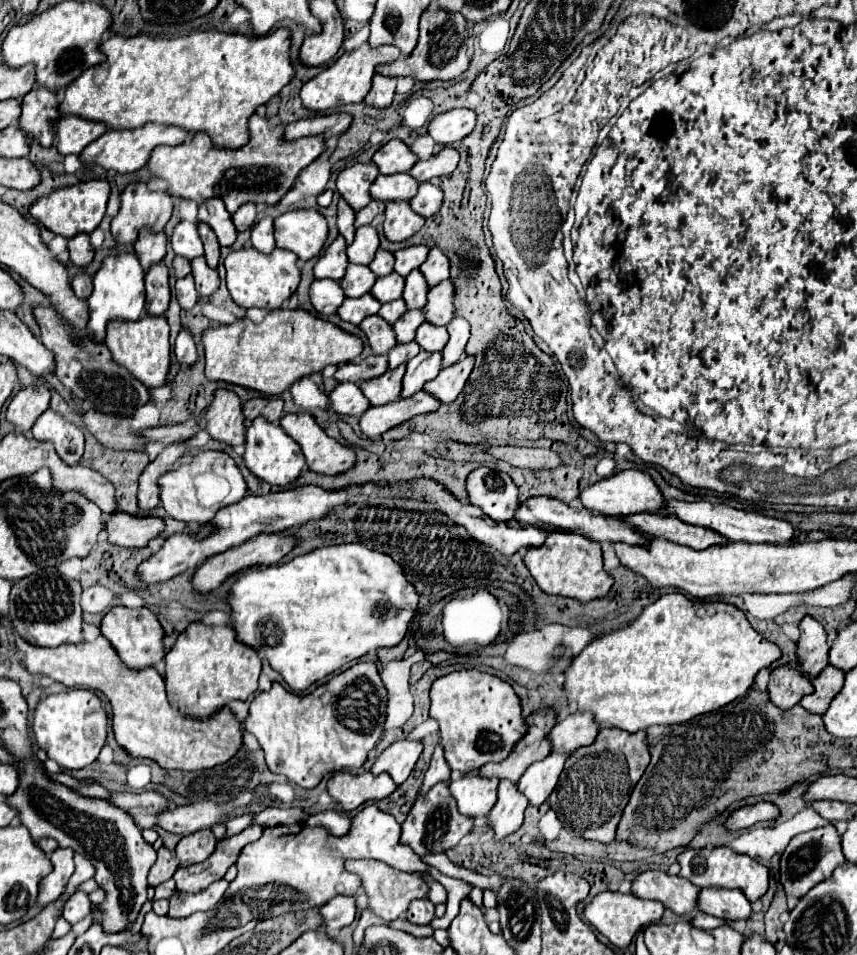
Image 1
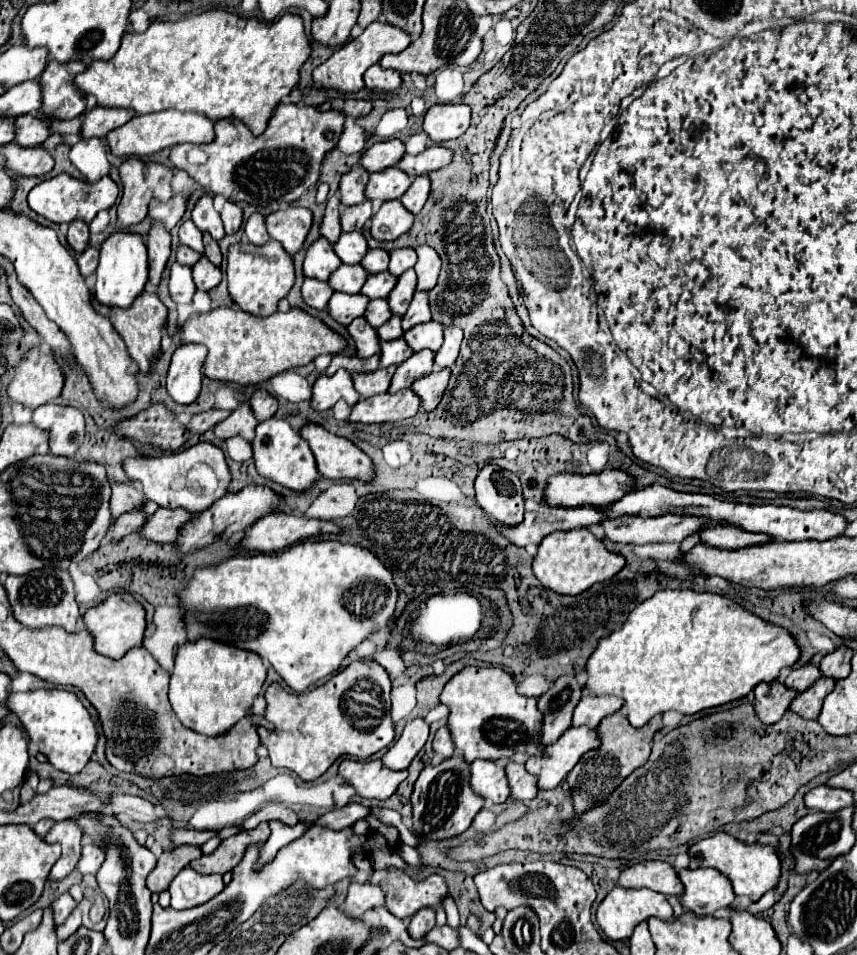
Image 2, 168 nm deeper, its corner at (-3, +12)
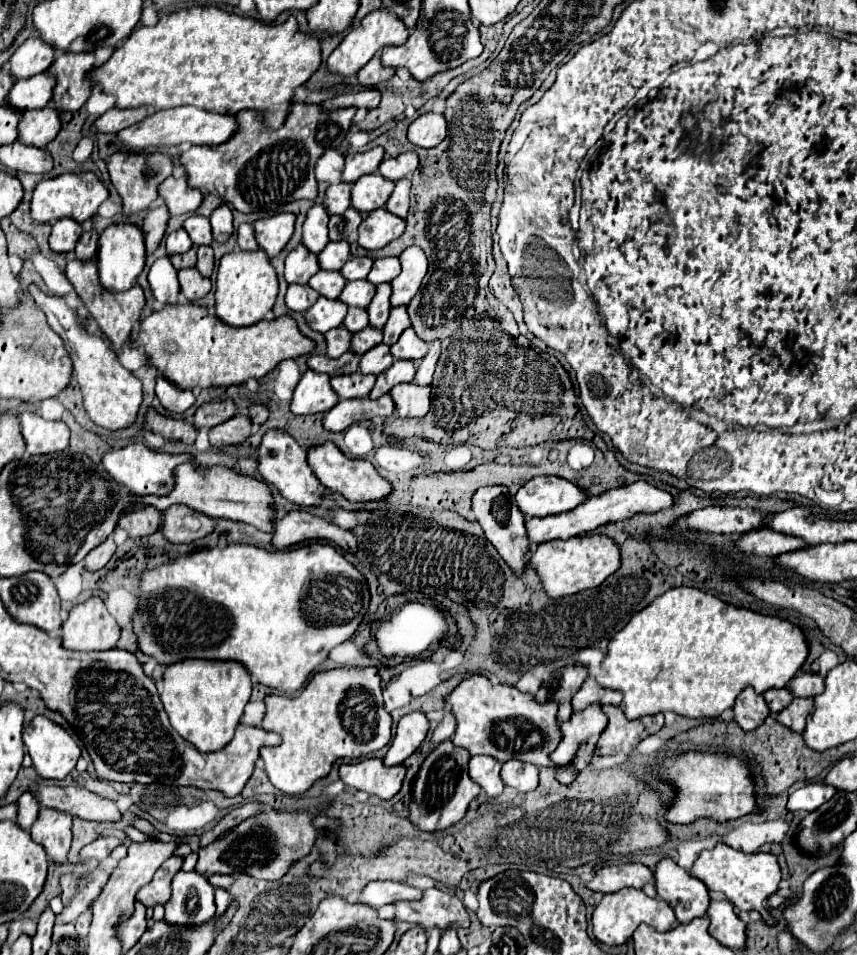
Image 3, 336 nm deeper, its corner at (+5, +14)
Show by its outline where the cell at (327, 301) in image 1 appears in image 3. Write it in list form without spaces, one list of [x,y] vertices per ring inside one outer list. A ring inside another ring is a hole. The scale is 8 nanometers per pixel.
[[[290,284],[288,292],[286,292],[286,306],[296,312],[306,312],[318,300],[318,296],[320,294],[316,290],[312,290],[310,286]]]

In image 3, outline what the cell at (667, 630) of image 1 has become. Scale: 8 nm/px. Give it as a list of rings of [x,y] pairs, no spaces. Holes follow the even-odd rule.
[[[670,588],[644,610],[636,612],[630,622],[612,636],[596,682],[624,694],[622,710],[628,720],[668,710],[688,718],[712,718],[732,708],[736,696],[746,686],[752,686],[758,694],[764,694],[768,688],[786,686],[806,656],[808,642],[798,626],[776,616],[762,616],[746,608],[730,606],[698,588]]]

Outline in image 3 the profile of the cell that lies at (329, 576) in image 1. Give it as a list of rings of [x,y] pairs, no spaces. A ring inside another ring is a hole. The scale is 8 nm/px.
[[[230,544],[226,548],[206,548],[206,550],[198,550],[192,552],[188,556],[180,556],[176,558],[176,562],[172,564],[164,564],[158,566],[156,570],[146,570],[142,574],[142,592],[140,592],[140,612],[134,616],[134,632],[138,636],[138,644],[140,650],[144,654],[156,656],[158,662],[162,664],[172,664],[184,658],[210,658],[210,660],[236,660],[242,662],[248,672],[264,686],[276,688],[284,694],[294,694],[296,690],[302,688],[302,684],[308,680],[308,676],[312,674],[312,670],[322,664],[330,650],[342,642],[346,642],[356,628],[360,626],[360,622],[364,620],[366,612],[370,606],[370,592],[368,592],[368,582],[364,578],[364,574],[352,566],[334,546],[330,544],[306,544],[300,548],[290,548],[290,550],[276,550],[276,552],[268,552],[250,544]]]

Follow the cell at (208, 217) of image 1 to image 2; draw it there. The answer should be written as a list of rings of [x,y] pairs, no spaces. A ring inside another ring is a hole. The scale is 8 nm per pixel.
[[[202,196],[194,210],[192,210],[192,222],[196,224],[196,228],[200,228],[202,232],[208,232],[214,240],[224,238],[224,226],[222,226],[222,218],[220,214],[214,210],[212,206],[212,196]]]

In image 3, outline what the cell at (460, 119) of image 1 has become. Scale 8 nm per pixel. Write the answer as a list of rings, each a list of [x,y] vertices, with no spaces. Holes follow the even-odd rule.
[[[438,112],[420,114],[408,128],[408,140],[420,148],[434,148],[438,146],[448,134],[446,118]]]

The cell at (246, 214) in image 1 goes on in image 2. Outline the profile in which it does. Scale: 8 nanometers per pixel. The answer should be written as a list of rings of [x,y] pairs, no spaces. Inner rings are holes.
[[[226,202],[222,212],[220,212],[220,216],[222,216],[222,222],[224,222],[226,234],[238,232],[238,228],[242,224],[242,210],[234,202]]]

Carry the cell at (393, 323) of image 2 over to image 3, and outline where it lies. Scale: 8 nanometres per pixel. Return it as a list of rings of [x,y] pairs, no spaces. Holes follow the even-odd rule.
[[[372,326],[356,332],[356,334],[352,336],[352,352],[364,354],[364,352],[370,350],[372,346],[380,344],[380,342],[382,342],[382,336],[384,336],[382,330],[380,330],[380,328],[372,328]]]

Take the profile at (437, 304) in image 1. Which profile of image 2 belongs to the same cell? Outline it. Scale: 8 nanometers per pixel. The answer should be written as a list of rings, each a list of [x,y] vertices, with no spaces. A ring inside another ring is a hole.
[[[416,292],[408,312],[402,316],[402,328],[404,332],[410,330],[416,324],[430,320],[430,306],[428,306],[428,292]]]

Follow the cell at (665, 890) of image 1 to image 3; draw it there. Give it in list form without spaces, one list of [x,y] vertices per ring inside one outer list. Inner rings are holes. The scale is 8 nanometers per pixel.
[[[622,864],[622,866],[604,866],[598,870],[596,878],[592,878],[586,886],[594,892],[612,894],[626,886],[644,888],[646,884],[654,884],[654,872],[644,864]]]

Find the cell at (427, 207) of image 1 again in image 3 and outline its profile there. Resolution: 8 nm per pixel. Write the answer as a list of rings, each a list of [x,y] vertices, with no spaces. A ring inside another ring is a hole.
[[[402,178],[400,182],[396,182],[396,188],[394,188],[390,200],[386,202],[386,208],[392,214],[396,214],[396,216],[406,218],[408,206],[410,206],[410,198],[408,196],[410,196],[410,180],[408,178]]]

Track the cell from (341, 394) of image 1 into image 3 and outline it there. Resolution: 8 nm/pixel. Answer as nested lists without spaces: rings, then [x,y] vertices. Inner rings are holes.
[[[306,370],[294,390],[290,410],[294,414],[328,412],[332,406],[336,406],[336,402],[338,402],[338,394],[330,386],[330,376],[318,374],[314,370]]]

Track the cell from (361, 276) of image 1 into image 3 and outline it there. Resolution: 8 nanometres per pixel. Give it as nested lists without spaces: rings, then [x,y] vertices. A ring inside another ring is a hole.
[[[320,270],[310,278],[308,284],[326,298],[338,298],[340,290],[346,286],[346,278],[338,270]]]

